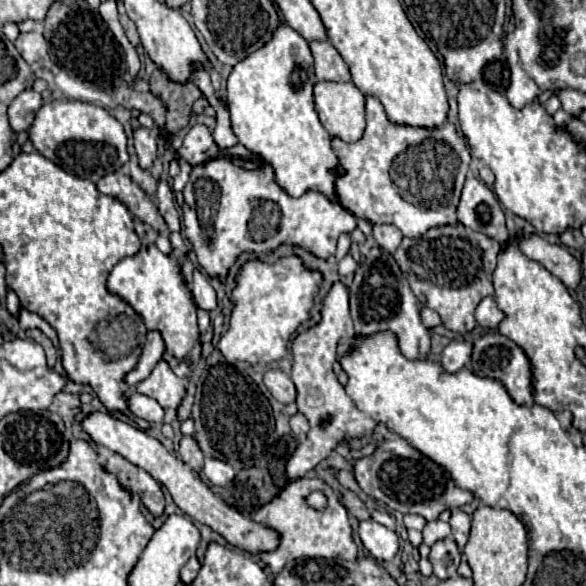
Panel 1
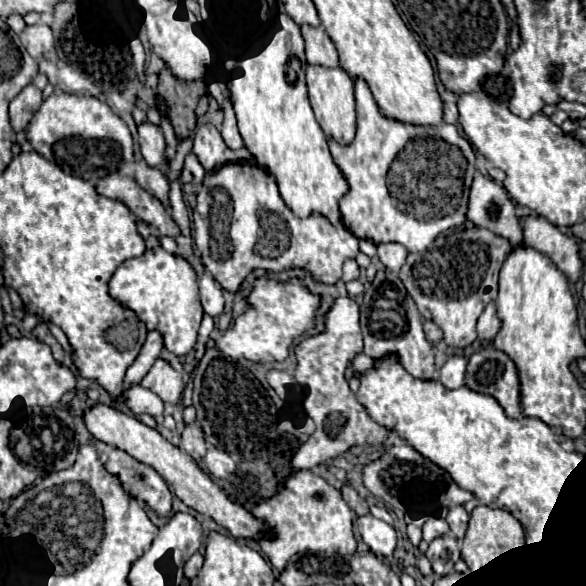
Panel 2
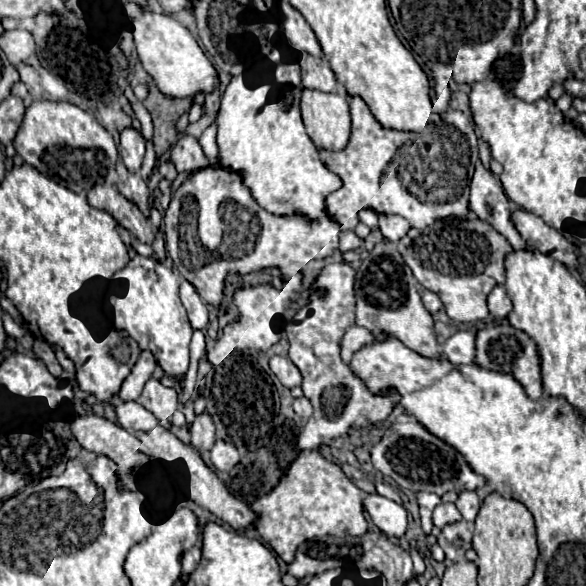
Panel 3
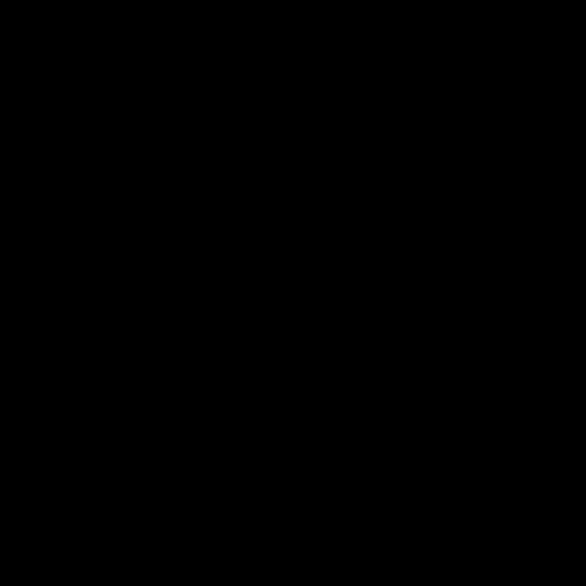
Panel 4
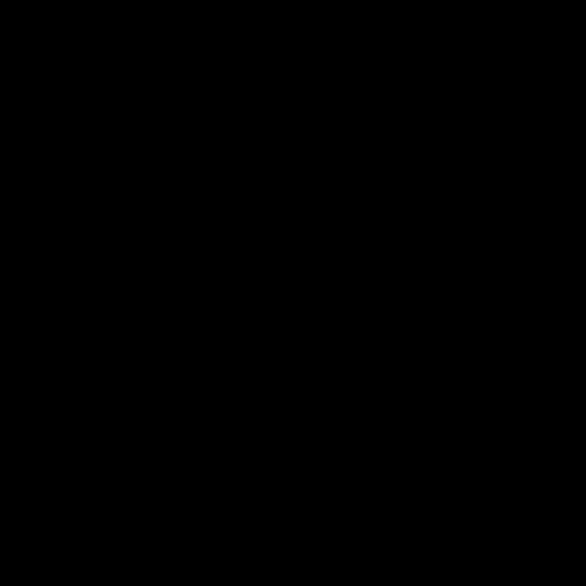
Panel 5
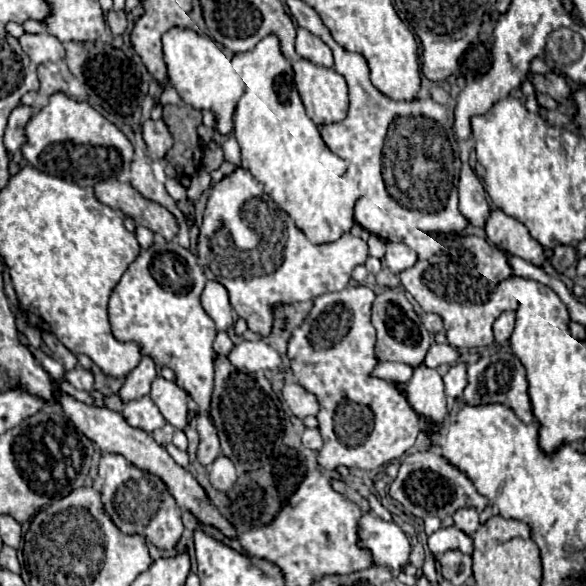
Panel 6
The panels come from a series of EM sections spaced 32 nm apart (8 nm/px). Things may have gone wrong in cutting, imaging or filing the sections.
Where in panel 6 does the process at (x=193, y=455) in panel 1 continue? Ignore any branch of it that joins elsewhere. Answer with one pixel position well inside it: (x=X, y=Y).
(x=208, y=449)

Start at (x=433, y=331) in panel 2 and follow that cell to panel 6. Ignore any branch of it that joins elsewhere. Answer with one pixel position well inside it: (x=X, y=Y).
(x=433, y=324)

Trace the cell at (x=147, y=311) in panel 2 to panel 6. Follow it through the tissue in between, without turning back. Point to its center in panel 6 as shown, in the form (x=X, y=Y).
(x=158, y=307)

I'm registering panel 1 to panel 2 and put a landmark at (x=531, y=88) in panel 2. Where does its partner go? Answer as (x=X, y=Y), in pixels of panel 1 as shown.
(x=527, y=72)

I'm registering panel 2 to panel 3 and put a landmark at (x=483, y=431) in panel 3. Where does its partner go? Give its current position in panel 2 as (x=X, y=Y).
(x=469, y=450)

